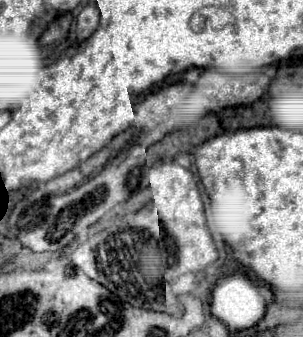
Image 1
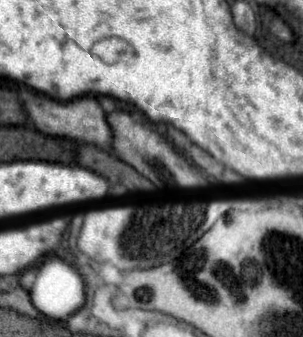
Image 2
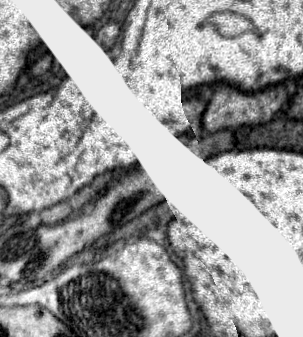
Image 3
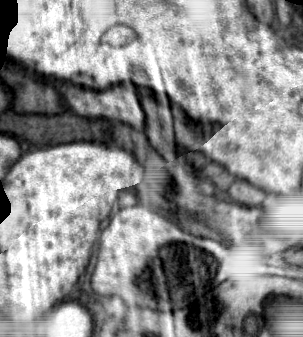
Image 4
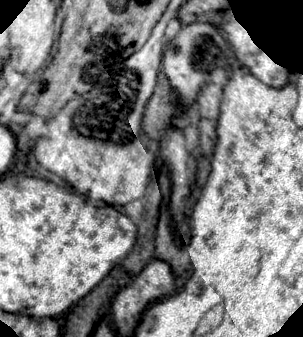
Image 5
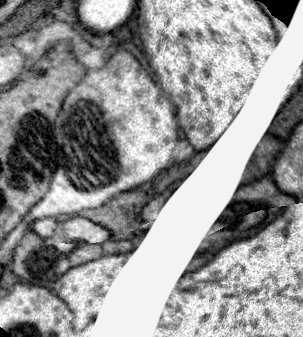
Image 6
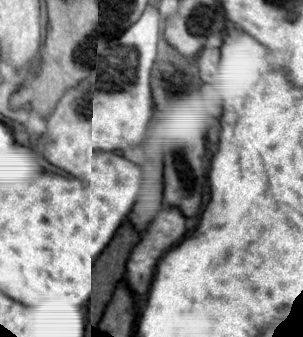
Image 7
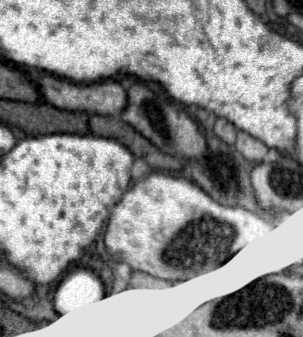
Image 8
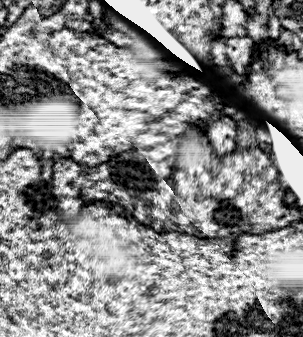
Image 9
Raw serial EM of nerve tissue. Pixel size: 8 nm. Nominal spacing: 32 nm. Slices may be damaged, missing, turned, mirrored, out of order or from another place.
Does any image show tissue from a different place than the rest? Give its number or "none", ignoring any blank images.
9

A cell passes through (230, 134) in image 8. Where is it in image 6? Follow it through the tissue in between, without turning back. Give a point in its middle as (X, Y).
(113, 247)

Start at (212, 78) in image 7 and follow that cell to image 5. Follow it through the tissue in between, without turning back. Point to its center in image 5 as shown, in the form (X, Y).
(206, 104)

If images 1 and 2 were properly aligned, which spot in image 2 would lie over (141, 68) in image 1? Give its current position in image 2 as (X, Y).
(176, 104)

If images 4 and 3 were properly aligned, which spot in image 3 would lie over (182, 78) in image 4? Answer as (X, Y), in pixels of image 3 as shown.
(171, 110)

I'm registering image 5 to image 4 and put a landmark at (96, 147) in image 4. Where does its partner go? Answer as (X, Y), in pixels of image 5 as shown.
(106, 268)

